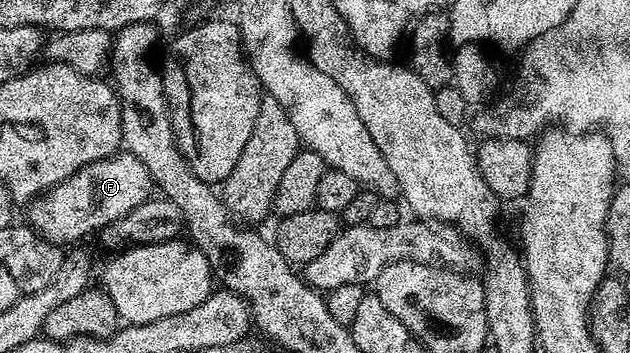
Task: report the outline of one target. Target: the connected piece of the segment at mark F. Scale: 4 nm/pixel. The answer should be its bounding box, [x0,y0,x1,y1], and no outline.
[26,150,153,245]

